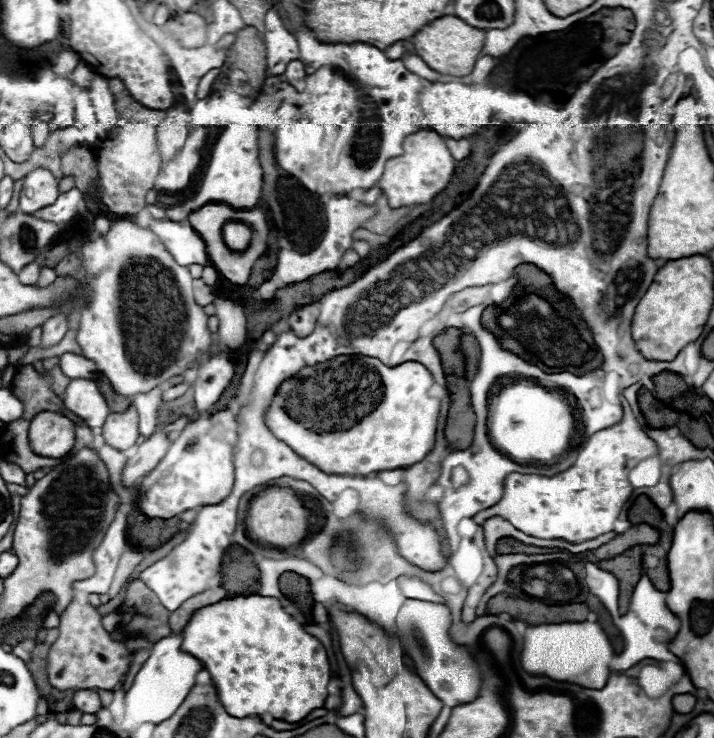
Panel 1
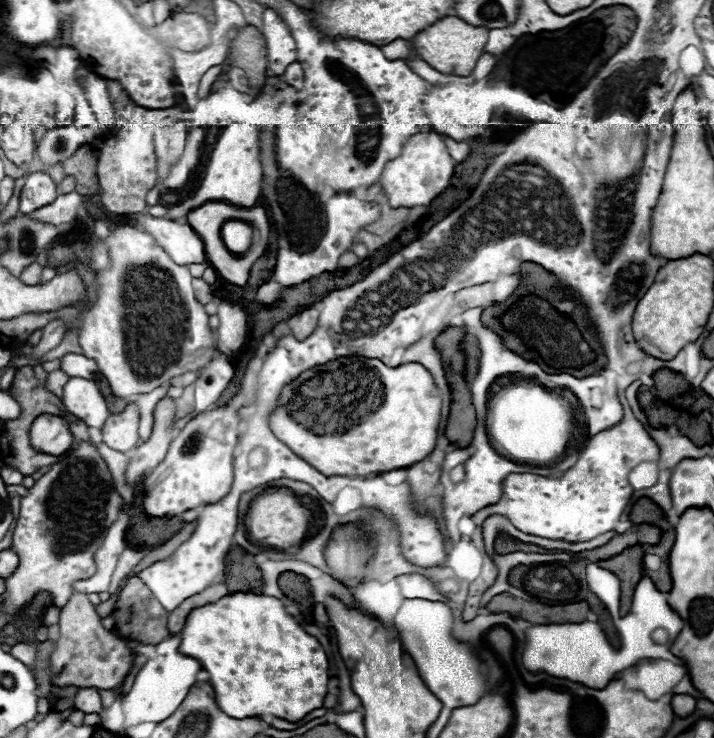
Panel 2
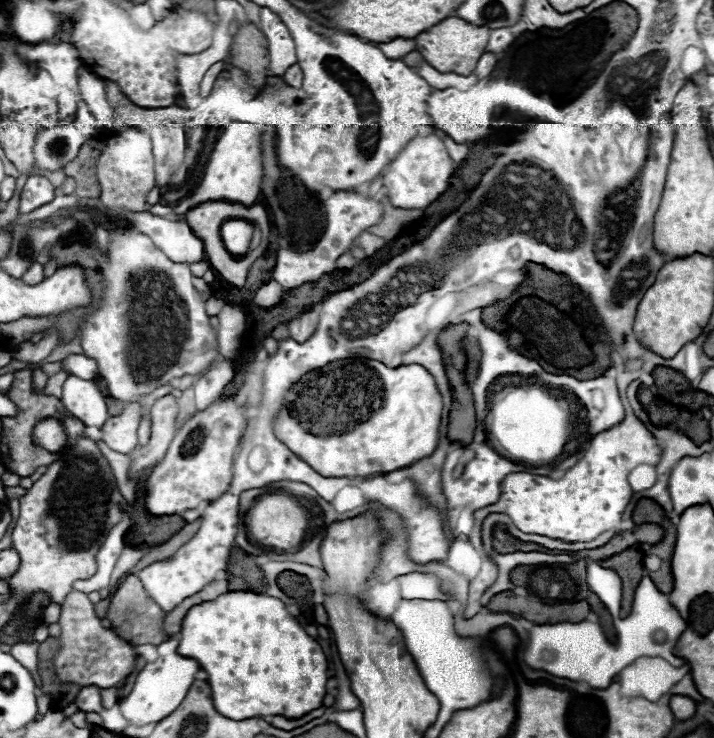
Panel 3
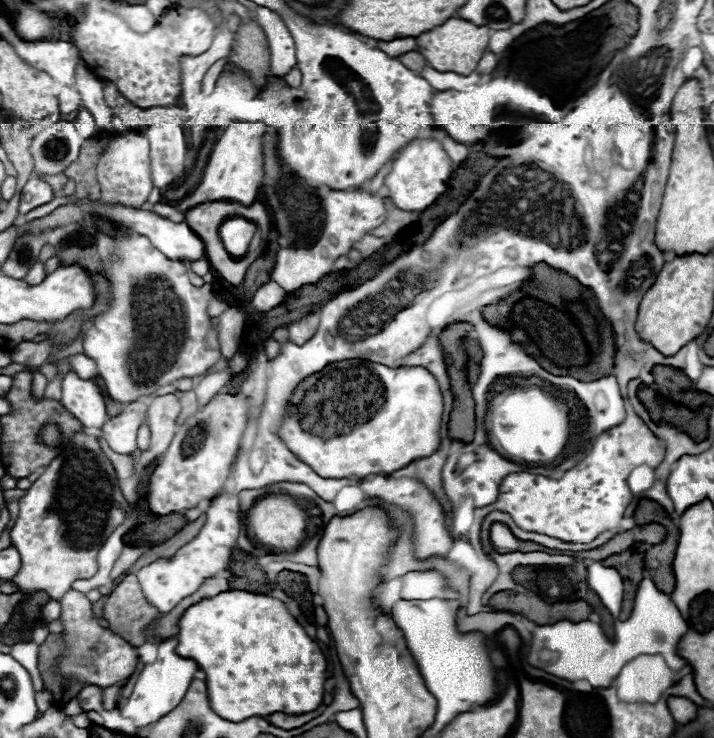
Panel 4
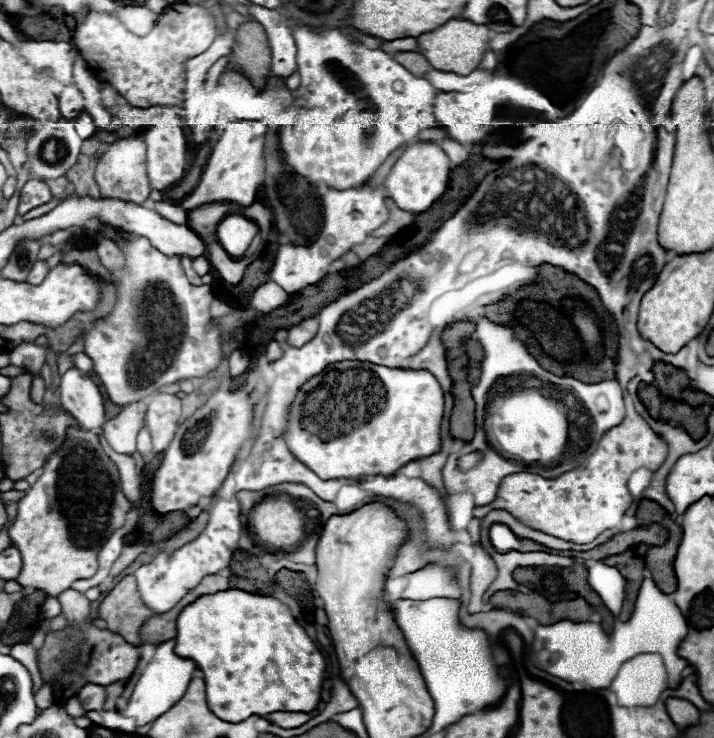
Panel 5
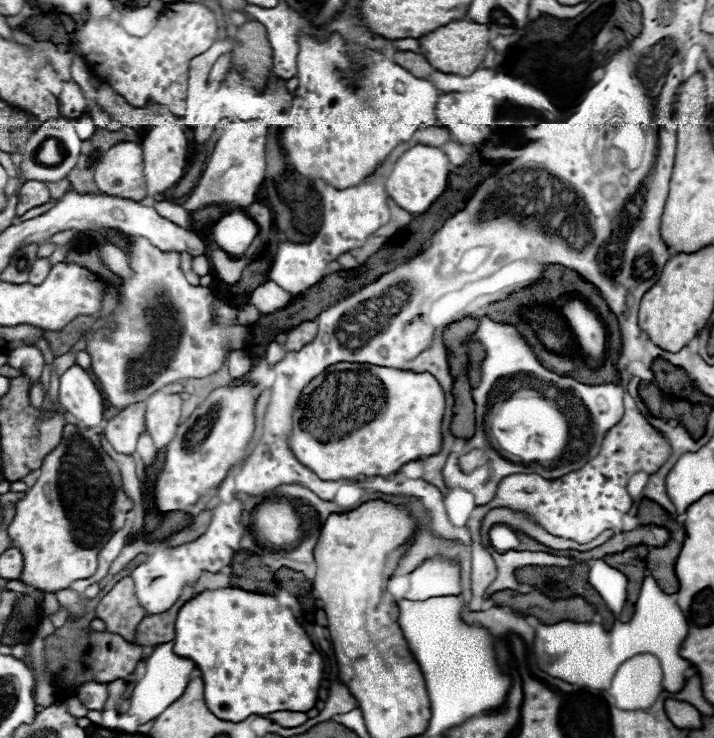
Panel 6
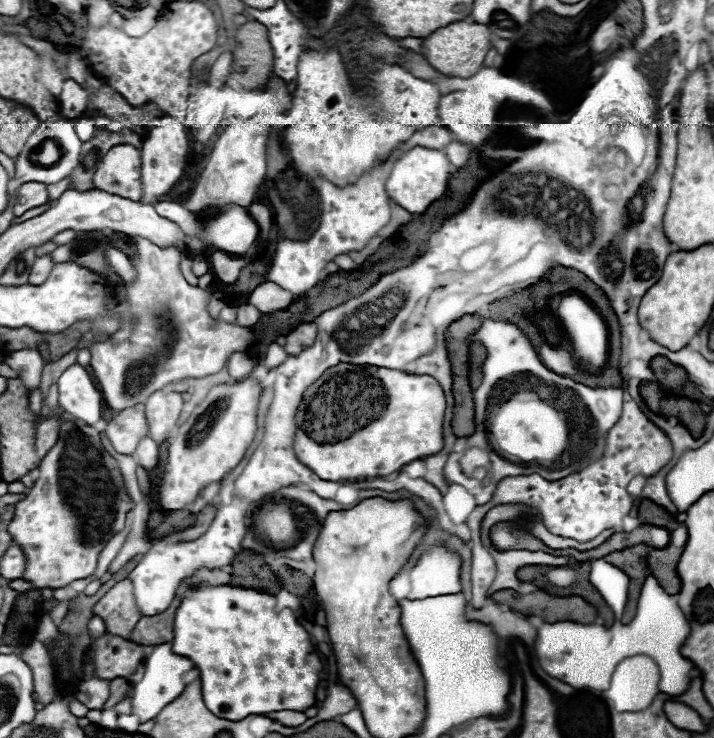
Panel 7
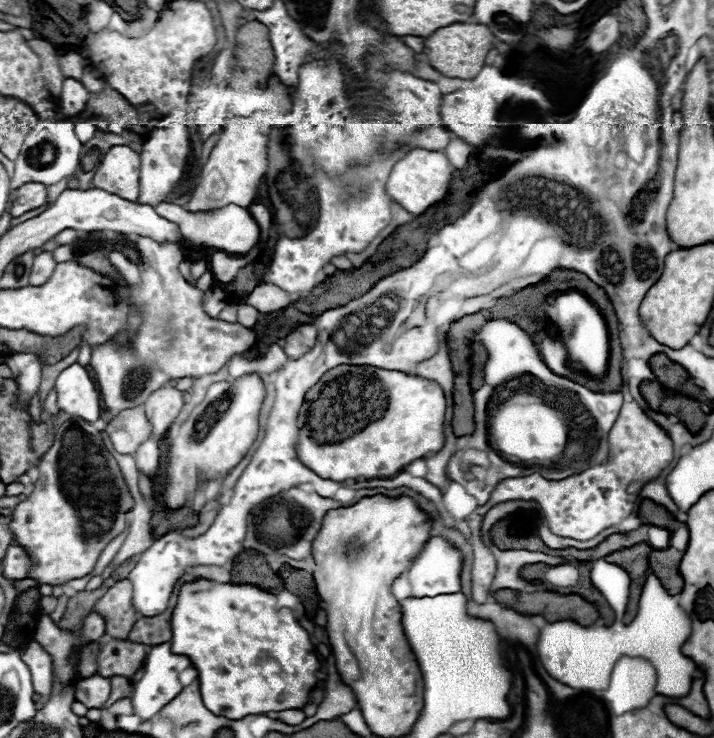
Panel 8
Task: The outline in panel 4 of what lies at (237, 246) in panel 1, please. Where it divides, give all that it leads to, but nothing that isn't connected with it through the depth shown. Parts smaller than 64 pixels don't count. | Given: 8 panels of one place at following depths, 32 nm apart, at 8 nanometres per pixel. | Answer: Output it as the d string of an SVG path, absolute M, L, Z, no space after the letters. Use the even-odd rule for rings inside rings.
M240 216L226 218L226 220L220 224L220 228L218 228L220 240L222 240L224 248L226 248L232 256L242 256L242 254L246 254L254 232L256 232L256 226L254 226L250 220L240 218Z

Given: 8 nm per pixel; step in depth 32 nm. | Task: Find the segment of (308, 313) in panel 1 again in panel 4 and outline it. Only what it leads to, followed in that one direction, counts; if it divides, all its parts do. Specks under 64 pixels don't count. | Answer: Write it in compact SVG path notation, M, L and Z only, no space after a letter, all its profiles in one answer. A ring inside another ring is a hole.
M312 312L312 314L300 318L298 322L288 324L290 340L296 344L304 344L306 340L310 340L314 336L316 328L318 328L318 312Z

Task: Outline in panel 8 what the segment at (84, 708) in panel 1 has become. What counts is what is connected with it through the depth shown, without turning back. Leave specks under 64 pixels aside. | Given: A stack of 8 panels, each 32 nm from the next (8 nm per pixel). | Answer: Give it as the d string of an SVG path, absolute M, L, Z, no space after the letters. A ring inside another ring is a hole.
M98 674L78 680L76 684L76 700L86 708L102 708L110 696L110 678L102 678Z

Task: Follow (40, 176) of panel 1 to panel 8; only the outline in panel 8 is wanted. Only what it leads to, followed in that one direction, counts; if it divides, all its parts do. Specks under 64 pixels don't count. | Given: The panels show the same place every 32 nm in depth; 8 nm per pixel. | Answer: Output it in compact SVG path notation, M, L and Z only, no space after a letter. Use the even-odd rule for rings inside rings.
M24 184L12 196L12 216L22 216L28 210L44 206L48 202L44 184Z

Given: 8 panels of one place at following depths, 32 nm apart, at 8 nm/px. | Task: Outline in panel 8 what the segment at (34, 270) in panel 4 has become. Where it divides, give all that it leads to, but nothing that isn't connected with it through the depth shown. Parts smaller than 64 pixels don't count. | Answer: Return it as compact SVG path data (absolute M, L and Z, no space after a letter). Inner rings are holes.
M42 252L40 256L36 256L30 272L30 286L42 286L52 276L54 266L56 262L52 258L52 252Z

